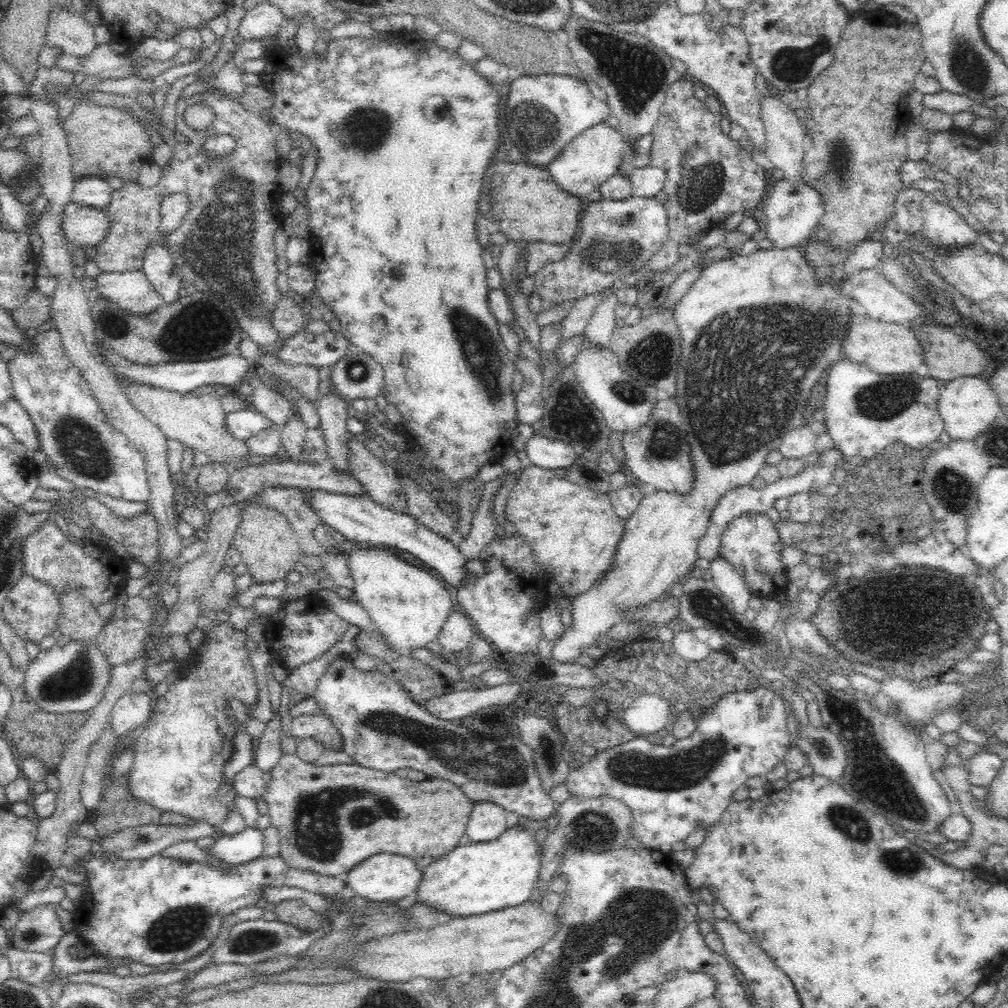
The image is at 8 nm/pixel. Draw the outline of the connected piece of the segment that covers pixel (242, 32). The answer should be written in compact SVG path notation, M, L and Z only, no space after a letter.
M264 1L246 10L239 25L239 35L243 38L268 38L277 36L284 14L271 2Z

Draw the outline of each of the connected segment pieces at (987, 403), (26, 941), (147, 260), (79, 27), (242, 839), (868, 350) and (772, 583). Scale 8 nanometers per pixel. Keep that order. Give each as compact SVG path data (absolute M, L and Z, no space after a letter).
M962 376L954 380L945 381L941 386L938 400L938 412L945 422L945 430L948 436L954 440L972 441L978 434L986 432L986 429L997 419L1001 411L998 397L994 394L988 381L978 376Z
M48 902L21 914L10 939L12 946L18 950L51 952L64 934L56 910L56 904Z
M158 241L152 243L146 250L140 269L147 276L152 288L160 293L164 303L173 303L180 298L182 277L173 274L172 257L168 249Z
M56 7L51 13L45 44L61 53L82 58L97 46L97 28L77 12Z
M256 826L246 827L238 834L224 833L210 847L210 853L227 864L242 864L250 862L265 852L264 833Z
M852 316L848 324L848 336L842 344L842 354L860 364L866 364L872 372L882 375L898 375L907 373L917 373L922 377L930 377L929 369L923 362L922 345L916 339L916 335L908 324L896 324L878 322L869 316Z
M746 513L732 519L722 533L719 556L729 561L734 569L744 577L753 595L771 599L773 595L784 592L788 583L787 571L780 561L780 550L785 544L778 537L775 523L766 513Z

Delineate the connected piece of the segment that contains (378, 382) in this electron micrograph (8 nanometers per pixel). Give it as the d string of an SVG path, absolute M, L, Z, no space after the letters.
M349 344L346 354L331 367L329 380L334 386L334 393L342 395L346 400L354 400L381 395L384 376L382 366L373 356Z

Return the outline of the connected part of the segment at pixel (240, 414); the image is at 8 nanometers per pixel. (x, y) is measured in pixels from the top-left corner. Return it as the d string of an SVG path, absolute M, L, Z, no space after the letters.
M249 407L244 410L227 412L226 416L224 416L224 425L226 425L228 435L245 441L250 436L254 436L256 433L264 430L264 428L272 426L272 423L264 414L258 412L253 407Z

